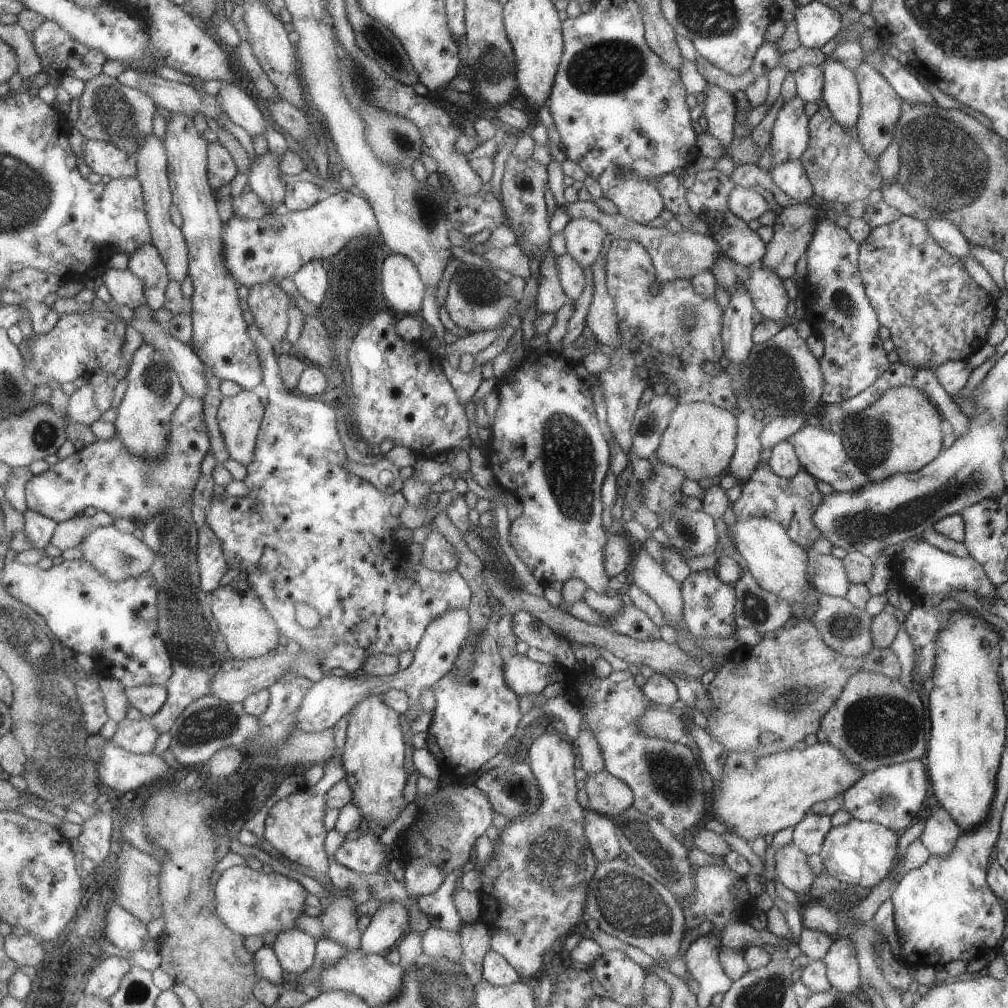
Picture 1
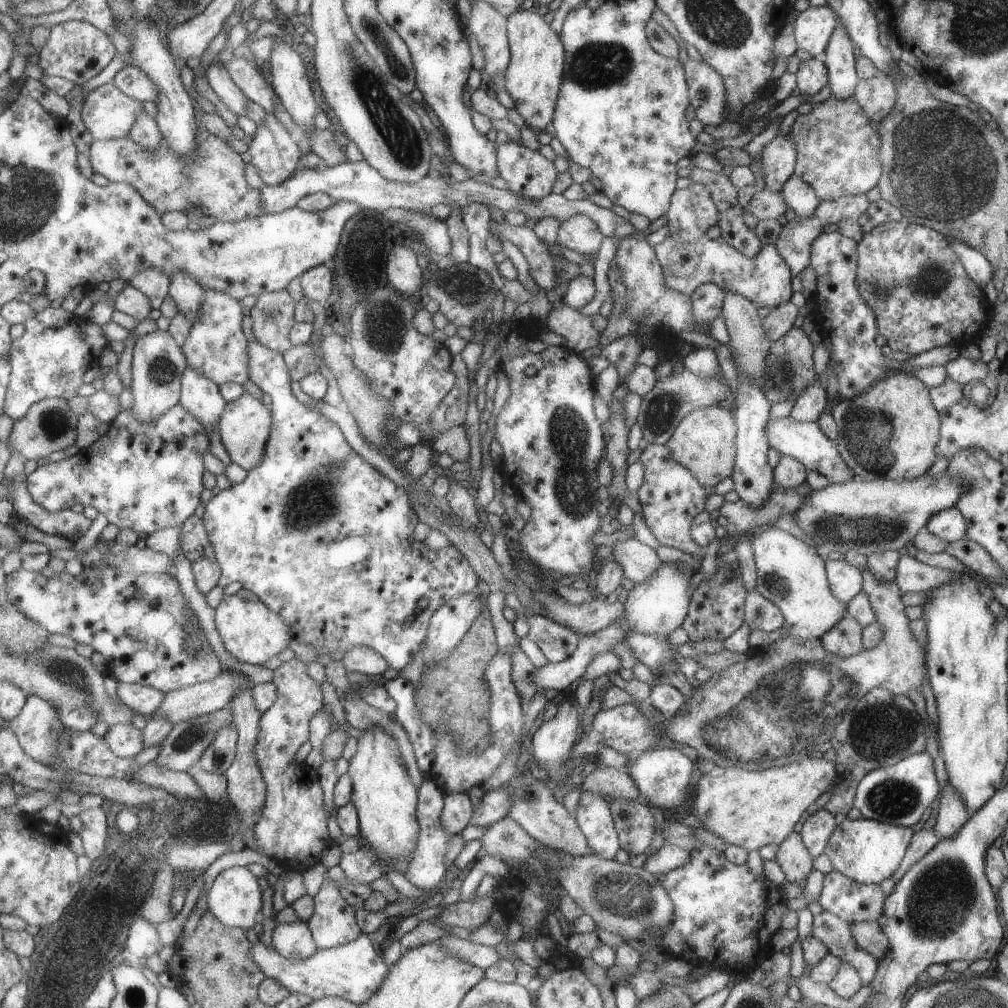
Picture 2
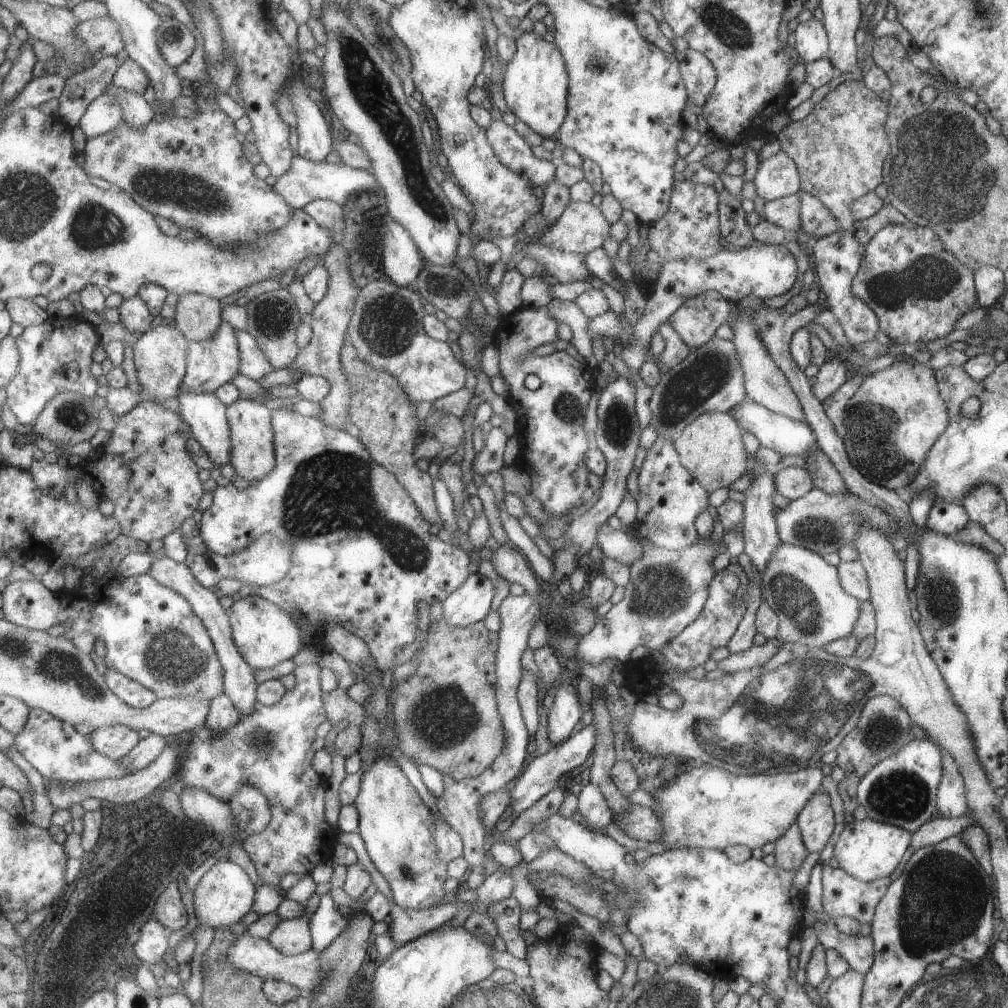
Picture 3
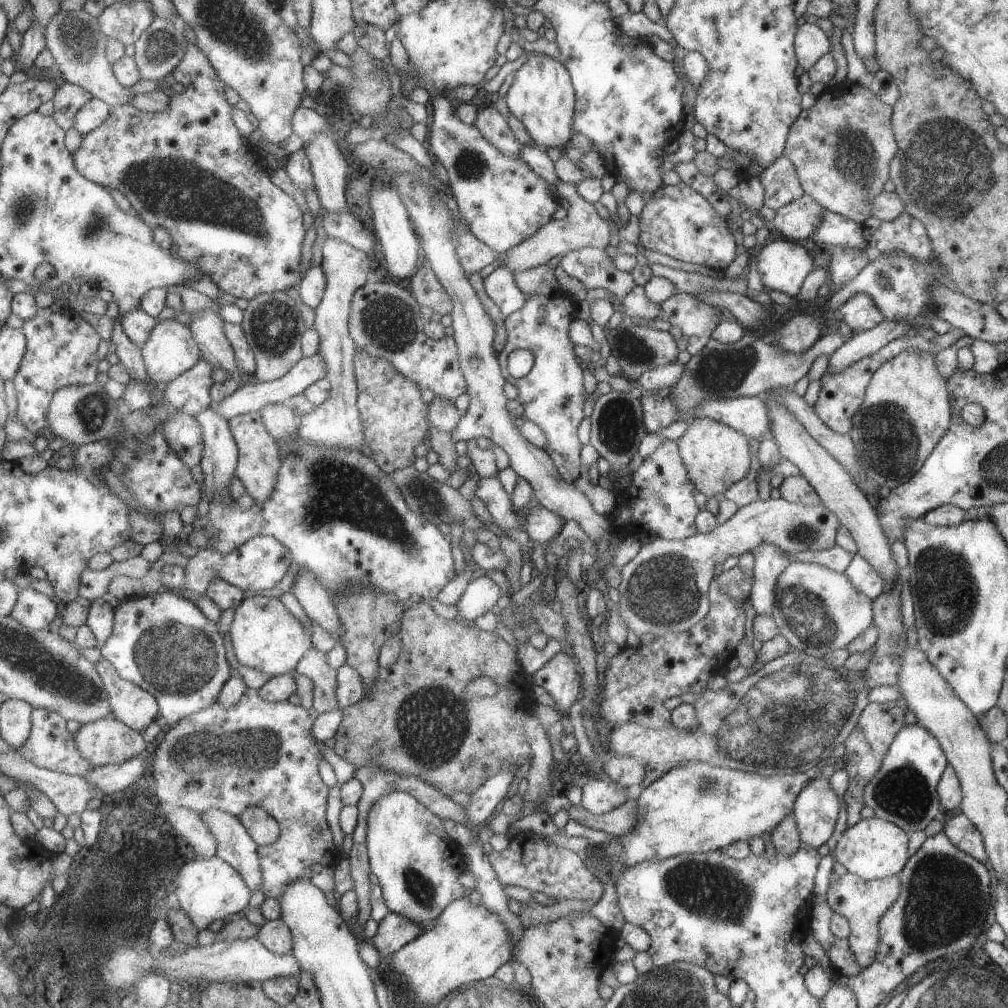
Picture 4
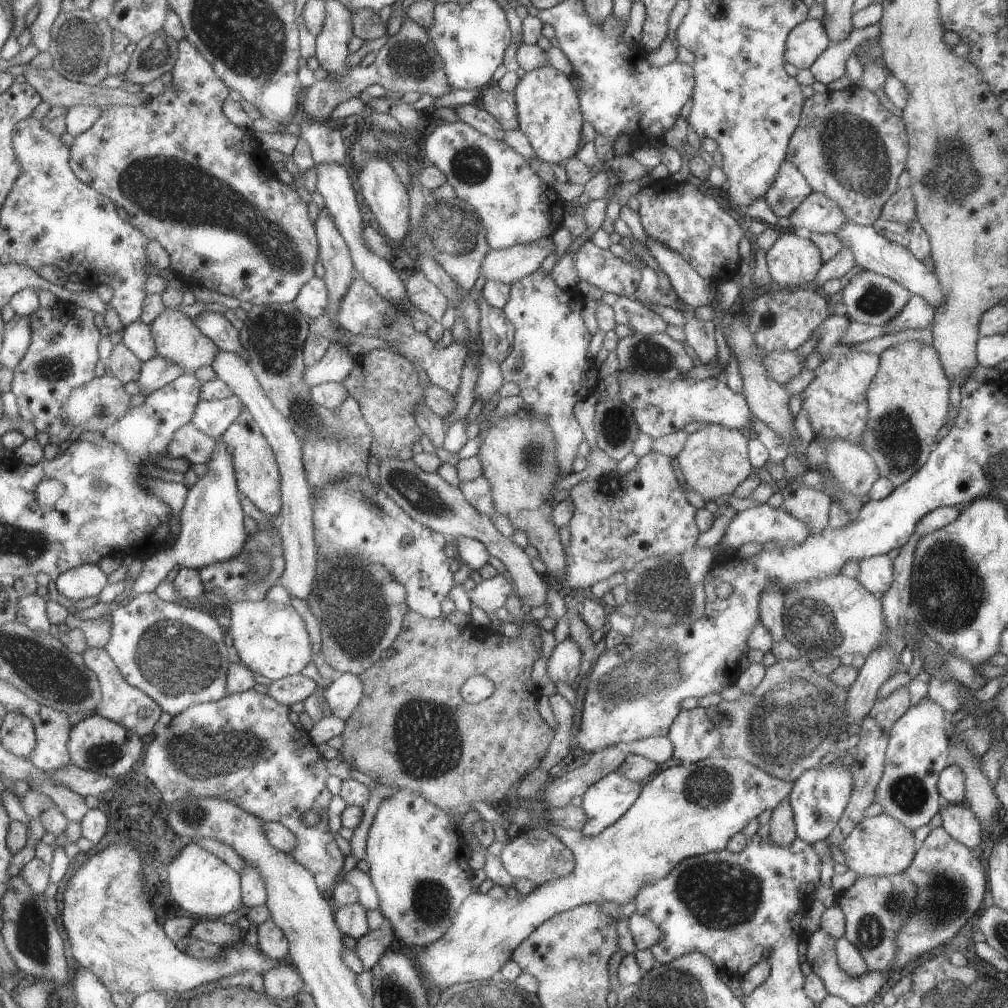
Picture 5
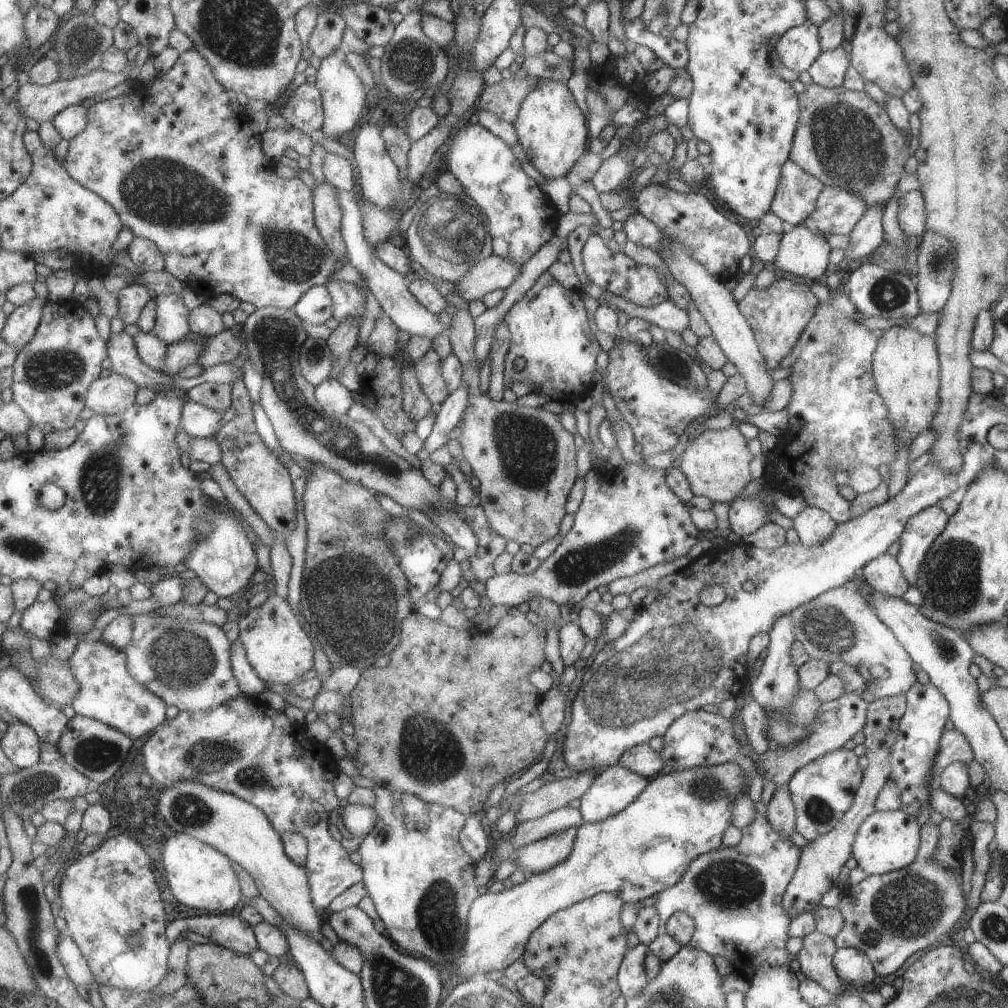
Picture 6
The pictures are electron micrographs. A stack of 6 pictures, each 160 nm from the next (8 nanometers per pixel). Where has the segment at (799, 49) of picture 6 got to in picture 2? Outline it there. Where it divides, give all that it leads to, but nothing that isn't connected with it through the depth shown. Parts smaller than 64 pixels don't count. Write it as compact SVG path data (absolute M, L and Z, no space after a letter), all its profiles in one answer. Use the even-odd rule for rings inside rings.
M826 5L811 6L799 12L792 24L796 47L823 62L825 48L836 24L836 15Z

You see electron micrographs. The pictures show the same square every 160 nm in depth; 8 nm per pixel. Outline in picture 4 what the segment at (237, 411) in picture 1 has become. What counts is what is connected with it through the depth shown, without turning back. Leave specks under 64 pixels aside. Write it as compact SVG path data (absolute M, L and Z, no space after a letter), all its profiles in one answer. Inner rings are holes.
M261 411L233 417L230 420L230 427L240 448L240 463L237 467L236 476L245 483L248 494L255 502L264 503L276 491L280 479L282 465L280 444L270 435Z

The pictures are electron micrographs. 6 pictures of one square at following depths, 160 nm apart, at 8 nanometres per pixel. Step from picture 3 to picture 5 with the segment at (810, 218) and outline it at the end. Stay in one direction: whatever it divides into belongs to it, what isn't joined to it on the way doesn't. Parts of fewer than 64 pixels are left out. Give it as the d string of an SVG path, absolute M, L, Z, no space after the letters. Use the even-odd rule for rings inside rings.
M850 221L842 224L842 227L833 234L843 245L847 245L852 250L856 264L859 264L865 272L873 272L873 274L877 273L889 277L892 281L903 285L911 295L922 296L922 299L934 306L934 310L940 307L942 294L939 281L933 271L930 273L925 265L917 260L909 250L897 243L889 242L872 226L856 225Z

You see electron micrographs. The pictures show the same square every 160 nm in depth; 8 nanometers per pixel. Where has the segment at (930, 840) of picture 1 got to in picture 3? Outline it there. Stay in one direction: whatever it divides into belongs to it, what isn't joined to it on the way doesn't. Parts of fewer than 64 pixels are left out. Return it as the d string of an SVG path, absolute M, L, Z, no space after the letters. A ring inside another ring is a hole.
M940 748L942 775L936 790L937 815L960 817L967 812L965 787L954 760Z

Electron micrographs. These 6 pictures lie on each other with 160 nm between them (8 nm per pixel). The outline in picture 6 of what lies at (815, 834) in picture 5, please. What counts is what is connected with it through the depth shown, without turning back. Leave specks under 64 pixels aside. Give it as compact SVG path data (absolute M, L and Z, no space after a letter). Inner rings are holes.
M842 746L804 764L786 782L796 814L794 830L808 842L827 834L851 806L863 776L857 758Z

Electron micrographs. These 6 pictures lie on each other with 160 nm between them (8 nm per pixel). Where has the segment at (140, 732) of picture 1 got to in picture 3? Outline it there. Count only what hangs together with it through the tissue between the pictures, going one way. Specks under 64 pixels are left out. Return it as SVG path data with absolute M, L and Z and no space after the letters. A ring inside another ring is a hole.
M127 725L99 727L88 735L98 753L119 761L141 742L137 729Z

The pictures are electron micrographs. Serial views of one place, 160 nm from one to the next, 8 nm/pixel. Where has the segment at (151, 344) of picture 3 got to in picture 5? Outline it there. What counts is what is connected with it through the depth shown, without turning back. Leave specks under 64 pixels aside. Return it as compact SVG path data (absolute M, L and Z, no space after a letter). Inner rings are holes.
M165 307L164 311L150 324L158 344L158 354L179 363L187 372L193 373L201 367L211 367L216 362L220 348L196 325L194 319L176 307Z

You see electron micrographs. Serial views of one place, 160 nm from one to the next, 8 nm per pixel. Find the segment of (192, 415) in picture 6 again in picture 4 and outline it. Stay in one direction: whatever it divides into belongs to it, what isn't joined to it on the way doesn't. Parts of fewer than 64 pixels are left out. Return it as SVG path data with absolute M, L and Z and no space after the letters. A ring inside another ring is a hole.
M315 353L310 357L303 357L299 363L295 364L289 371L288 375L282 376L280 379L269 381L268 383L249 383L243 385L235 394L228 396L223 402L213 408L225 420L230 420L239 415L246 415L247 413L257 412L264 409L268 404L285 402L289 396L302 393L306 386L309 386L313 381L326 378L326 364L319 354Z

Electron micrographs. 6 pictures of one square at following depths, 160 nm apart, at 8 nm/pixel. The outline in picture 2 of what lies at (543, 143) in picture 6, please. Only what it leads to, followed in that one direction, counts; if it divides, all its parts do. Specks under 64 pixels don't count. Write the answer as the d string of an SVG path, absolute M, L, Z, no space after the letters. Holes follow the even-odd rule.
M535 6L527 8L527 10L515 8L515 12L511 12L505 20L510 52L510 62L505 70L505 91L509 93L513 101L513 109L521 116L524 125L528 128L545 131L553 118L553 108L555 108L561 76L563 76L564 49L561 38L553 28L549 28L549 24L544 21L543 16L538 15Z

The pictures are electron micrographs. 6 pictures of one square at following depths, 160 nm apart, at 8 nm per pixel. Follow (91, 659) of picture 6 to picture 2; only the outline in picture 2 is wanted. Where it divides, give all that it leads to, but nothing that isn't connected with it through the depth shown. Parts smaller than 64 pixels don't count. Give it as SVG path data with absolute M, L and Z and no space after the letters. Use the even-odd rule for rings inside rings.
M140 683L119 684L119 698L129 708L137 710L145 718L153 717L153 714L161 708L165 702L167 693L161 690L141 685Z

